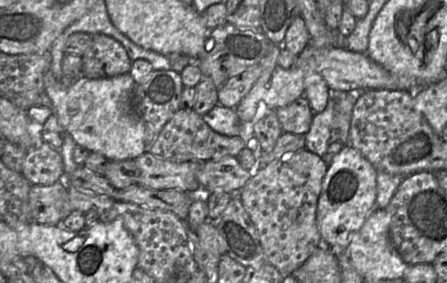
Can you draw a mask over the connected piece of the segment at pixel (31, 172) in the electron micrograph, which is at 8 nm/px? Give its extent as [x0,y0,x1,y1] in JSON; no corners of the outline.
[22,140,65,186]

